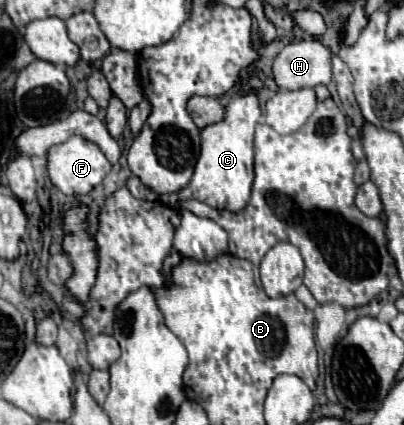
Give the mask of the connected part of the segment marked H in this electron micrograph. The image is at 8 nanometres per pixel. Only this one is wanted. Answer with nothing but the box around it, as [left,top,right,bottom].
[273,38,331,90]

